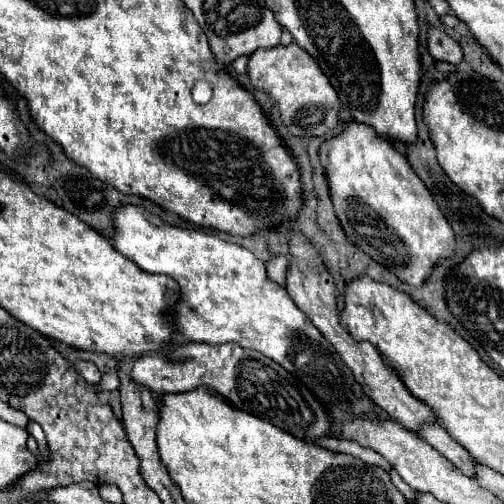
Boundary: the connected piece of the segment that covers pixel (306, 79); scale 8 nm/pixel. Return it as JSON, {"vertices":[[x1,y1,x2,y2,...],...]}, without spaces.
{"vertices":[[291,42,289,46,273,46,269,50,253,52,249,60,249,78,255,88,263,88,281,110,283,124,293,136,325,136,339,124,339,98,329,78,323,76,317,60,309,56,301,46]]}

